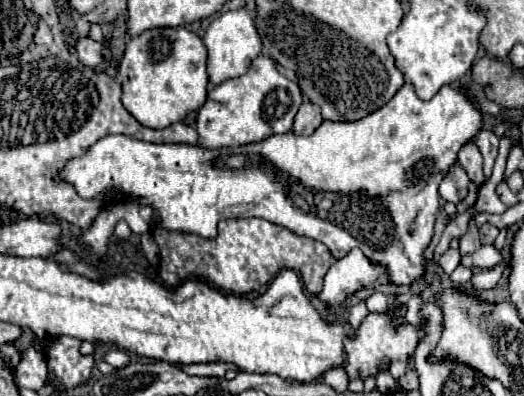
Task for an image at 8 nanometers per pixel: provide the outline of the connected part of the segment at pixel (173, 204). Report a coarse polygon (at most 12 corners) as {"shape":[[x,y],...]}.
{"shape":[[405,83],[359,121],[223,147],[107,135],[55,181],[217,237],[261,217],[425,277],[483,127]]}

